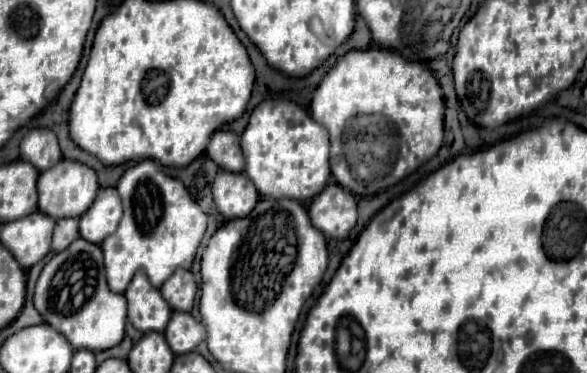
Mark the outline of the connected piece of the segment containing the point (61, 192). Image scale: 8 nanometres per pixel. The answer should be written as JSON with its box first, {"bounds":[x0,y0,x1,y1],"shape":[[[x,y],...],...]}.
{"bounds":[38,160,98,220],"shape":[[[62,160],[50,170],[42,172],[38,178],[38,210],[48,214],[54,220],[60,218],[80,218],[88,206],[92,206],[94,198],[98,192],[98,180],[92,168],[80,164],[80,162],[70,162]]]}

